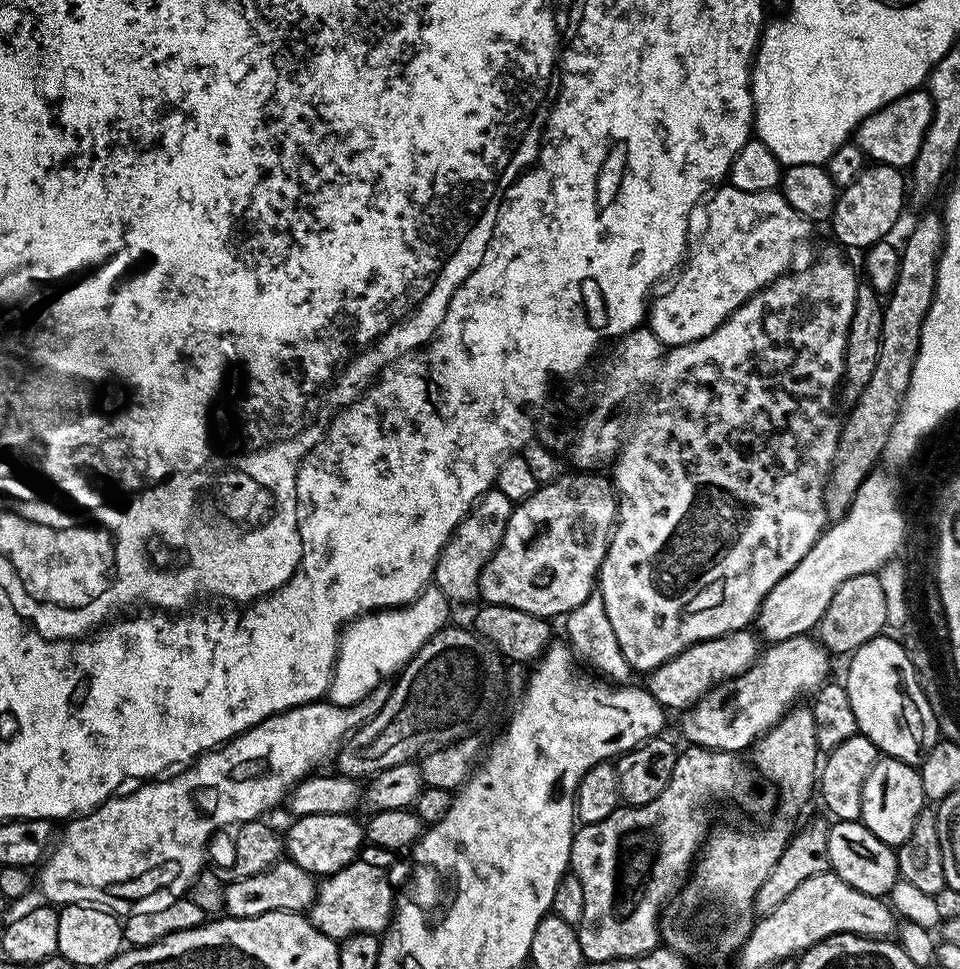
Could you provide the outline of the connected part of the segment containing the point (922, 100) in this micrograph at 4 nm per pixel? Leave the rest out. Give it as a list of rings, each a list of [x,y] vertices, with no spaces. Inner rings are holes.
[[[927,91],[907,92],[867,116],[856,127],[854,143],[863,150],[869,161],[889,164],[901,170],[911,169],[914,158],[918,158],[918,150],[922,150],[922,138],[926,138],[931,117],[932,100]]]

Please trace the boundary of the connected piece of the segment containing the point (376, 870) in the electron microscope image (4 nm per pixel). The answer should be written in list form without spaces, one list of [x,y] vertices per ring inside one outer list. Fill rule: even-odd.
[[[357,858],[353,864],[323,877],[319,881],[316,901],[306,915],[322,934],[337,942],[356,932],[383,934],[392,920],[394,895],[388,876],[376,864],[365,858]]]

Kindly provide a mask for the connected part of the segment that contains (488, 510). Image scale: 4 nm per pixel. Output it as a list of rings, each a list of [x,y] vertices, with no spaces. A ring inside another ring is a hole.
[[[495,486],[488,489],[485,496],[477,500],[476,505],[462,518],[462,522],[452,532],[446,546],[438,554],[434,584],[440,587],[444,596],[452,600],[476,600],[479,590],[479,575],[487,560],[495,553],[502,542],[503,531],[510,519],[514,502],[502,494]]]

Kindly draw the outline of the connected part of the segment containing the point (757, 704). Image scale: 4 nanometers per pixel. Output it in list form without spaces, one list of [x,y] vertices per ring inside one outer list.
[[[811,635],[769,643],[755,664],[740,676],[711,688],[698,703],[683,713],[680,728],[689,745],[716,748],[737,754],[752,745],[793,708],[799,696],[815,693],[829,679],[830,653]]]

